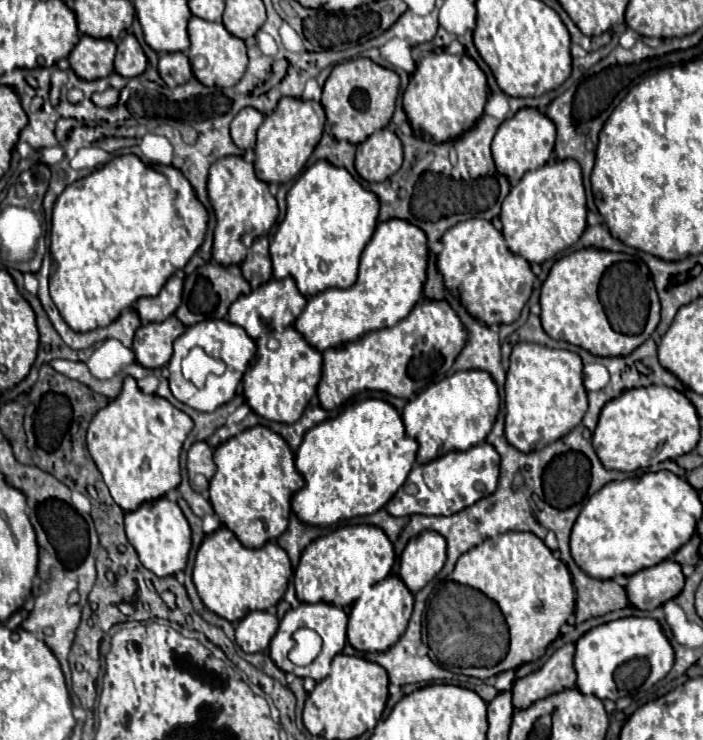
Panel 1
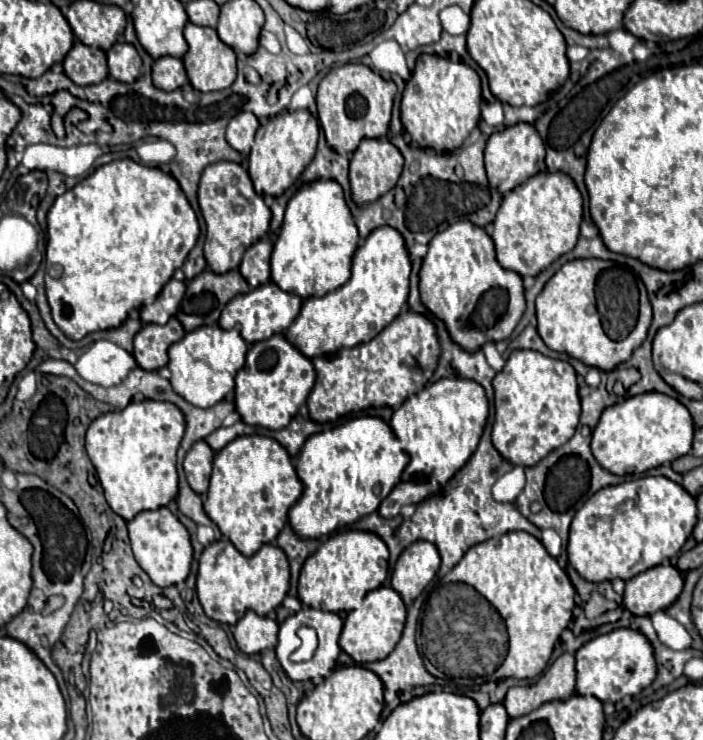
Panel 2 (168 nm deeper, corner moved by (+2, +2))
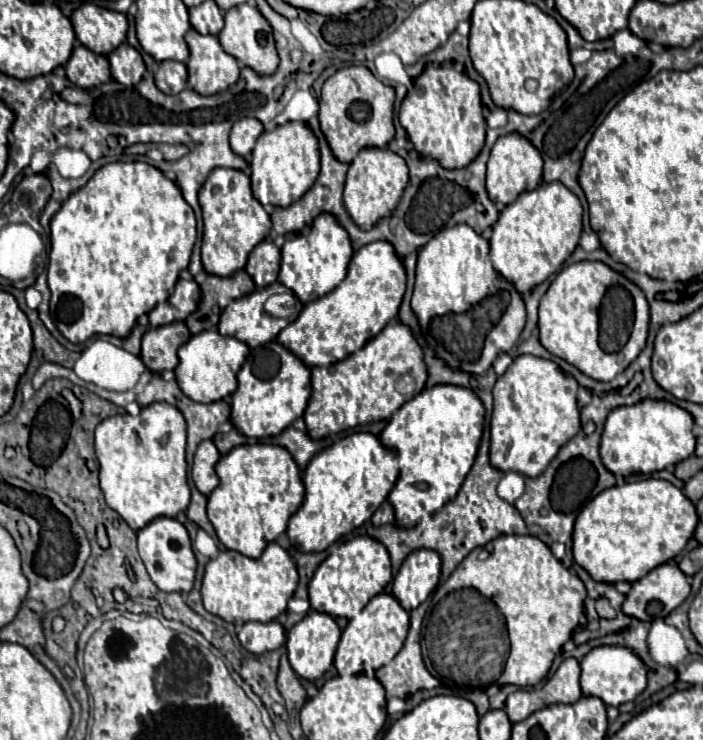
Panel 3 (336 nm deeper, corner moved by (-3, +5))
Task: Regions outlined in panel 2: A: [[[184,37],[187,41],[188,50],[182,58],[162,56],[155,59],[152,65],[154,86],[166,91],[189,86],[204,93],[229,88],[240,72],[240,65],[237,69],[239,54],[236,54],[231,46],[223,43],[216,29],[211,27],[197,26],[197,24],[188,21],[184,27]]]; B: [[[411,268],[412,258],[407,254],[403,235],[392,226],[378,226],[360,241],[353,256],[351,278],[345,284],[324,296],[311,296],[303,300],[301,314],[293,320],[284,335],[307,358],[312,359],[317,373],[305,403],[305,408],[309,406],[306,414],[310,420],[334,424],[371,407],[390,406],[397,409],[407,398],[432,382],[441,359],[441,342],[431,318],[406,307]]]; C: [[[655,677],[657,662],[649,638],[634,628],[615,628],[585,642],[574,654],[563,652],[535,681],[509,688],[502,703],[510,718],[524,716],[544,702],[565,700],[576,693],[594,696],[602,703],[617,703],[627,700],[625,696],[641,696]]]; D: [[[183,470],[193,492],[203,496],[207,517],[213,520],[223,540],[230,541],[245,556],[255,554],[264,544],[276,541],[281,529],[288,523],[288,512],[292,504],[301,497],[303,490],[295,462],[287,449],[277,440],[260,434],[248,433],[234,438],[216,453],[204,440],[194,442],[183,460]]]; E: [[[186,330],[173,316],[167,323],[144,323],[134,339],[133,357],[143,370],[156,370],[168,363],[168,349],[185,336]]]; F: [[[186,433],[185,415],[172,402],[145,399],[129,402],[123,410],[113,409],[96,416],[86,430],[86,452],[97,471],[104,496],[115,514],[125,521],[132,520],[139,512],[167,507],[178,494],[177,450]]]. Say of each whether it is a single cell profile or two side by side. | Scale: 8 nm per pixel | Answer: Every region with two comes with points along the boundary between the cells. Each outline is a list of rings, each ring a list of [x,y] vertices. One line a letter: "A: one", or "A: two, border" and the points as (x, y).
A: two, border (182, 58), (182, 64), (189, 85)
B: two, border (405, 306), (383, 329), (368, 340), (311, 358)
C: two, border (574, 654), (575, 673), (576, 692)
D: two, border (215, 453), (211, 464), (208, 488), (204, 496)
E: one
F: one

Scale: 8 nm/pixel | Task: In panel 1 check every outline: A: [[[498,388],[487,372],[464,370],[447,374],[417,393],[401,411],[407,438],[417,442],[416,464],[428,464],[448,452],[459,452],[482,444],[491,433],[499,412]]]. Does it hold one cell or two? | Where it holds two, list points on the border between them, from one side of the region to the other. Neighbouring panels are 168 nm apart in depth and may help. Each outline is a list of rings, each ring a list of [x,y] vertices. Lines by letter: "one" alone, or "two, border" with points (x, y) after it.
A: one

